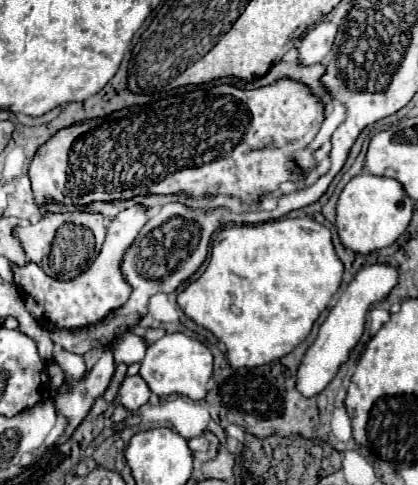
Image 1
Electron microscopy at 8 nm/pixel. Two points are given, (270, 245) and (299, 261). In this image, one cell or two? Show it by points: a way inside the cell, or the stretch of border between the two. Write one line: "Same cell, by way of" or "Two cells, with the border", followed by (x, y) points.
Same cell, by way of (284, 255)

